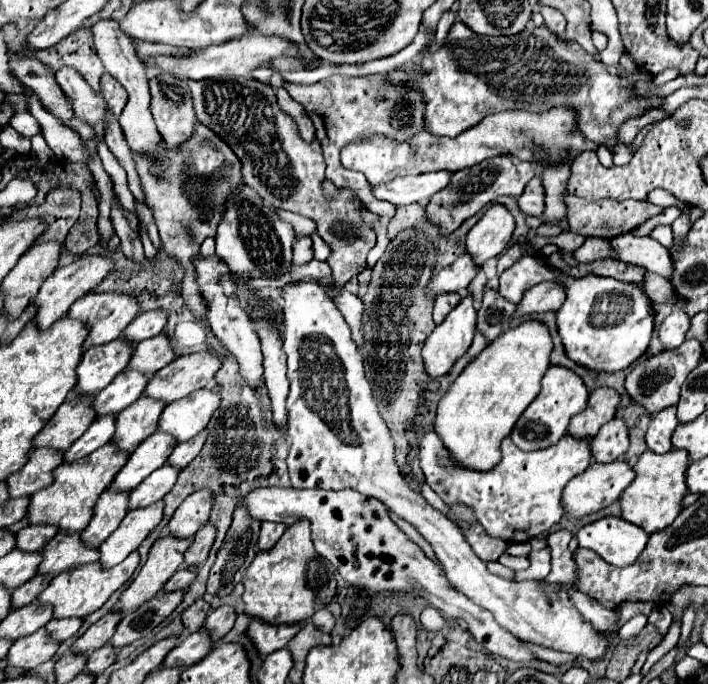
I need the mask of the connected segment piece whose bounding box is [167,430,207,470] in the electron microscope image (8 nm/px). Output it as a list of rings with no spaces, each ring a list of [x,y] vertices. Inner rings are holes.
[[[203,430],[203,432],[199,432],[195,438],[183,442],[183,444],[177,444],[175,450],[171,452],[171,456],[167,458],[167,464],[169,464],[169,466],[175,466],[175,468],[179,468],[179,470],[185,468],[185,466],[201,452],[201,448],[203,448],[203,444],[205,444],[205,438],[207,438],[207,432]]]

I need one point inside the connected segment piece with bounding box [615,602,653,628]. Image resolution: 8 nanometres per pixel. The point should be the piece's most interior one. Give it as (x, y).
(627, 610)

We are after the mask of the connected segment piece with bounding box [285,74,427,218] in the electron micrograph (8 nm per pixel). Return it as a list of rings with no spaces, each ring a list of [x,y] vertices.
[[[335,74],[311,86],[287,82],[285,88],[299,104],[303,104],[305,112],[315,124],[315,134],[317,134],[317,140],[321,142],[325,162],[327,162],[325,176],[333,180],[337,186],[347,186],[355,190],[357,198],[363,202],[363,206],[369,206],[371,212],[392,218],[396,207],[390,202],[375,200],[371,194],[371,184],[363,178],[363,174],[343,168],[339,154],[347,144],[361,142],[363,138],[369,138],[375,134],[385,134],[389,138],[395,138],[397,142],[405,142],[409,136],[415,136],[421,130],[425,130],[427,124],[423,122],[423,94],[419,94],[419,90],[407,90],[407,82],[391,84],[389,74],[357,76],[357,78],[345,78]]]

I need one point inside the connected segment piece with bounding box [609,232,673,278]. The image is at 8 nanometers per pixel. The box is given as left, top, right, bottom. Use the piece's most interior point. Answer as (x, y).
(645, 251)

